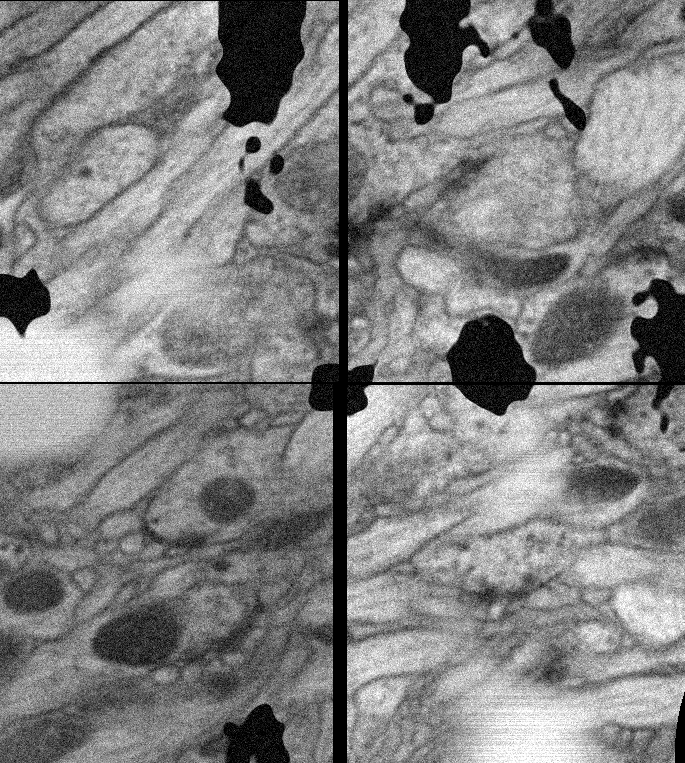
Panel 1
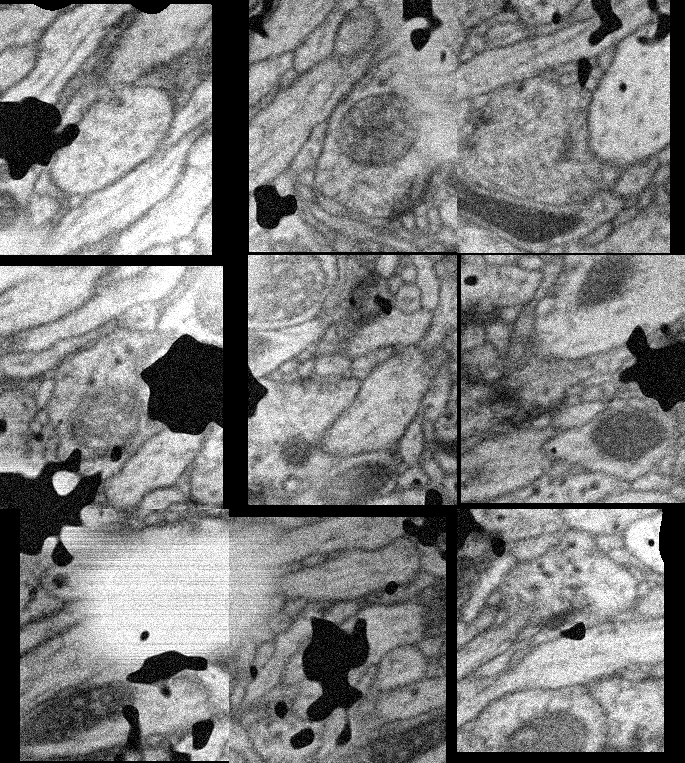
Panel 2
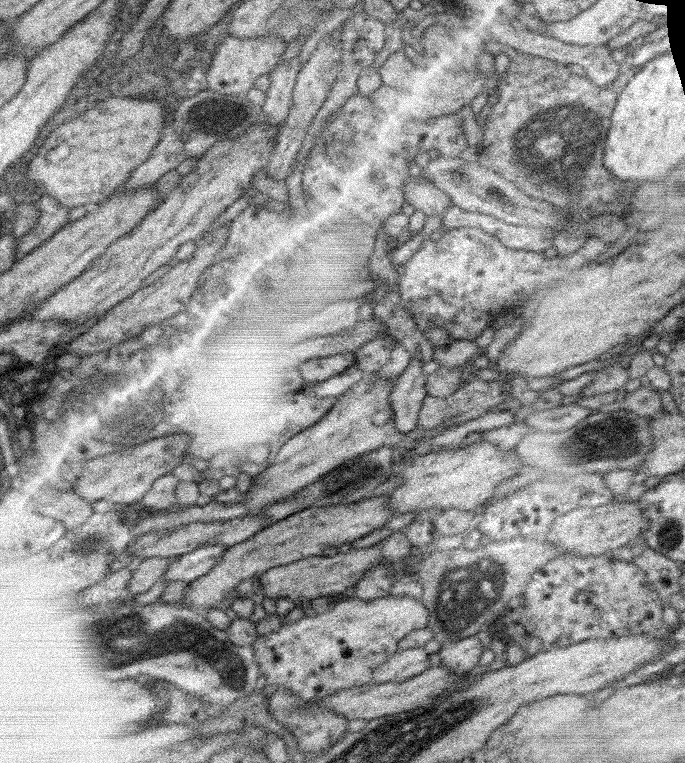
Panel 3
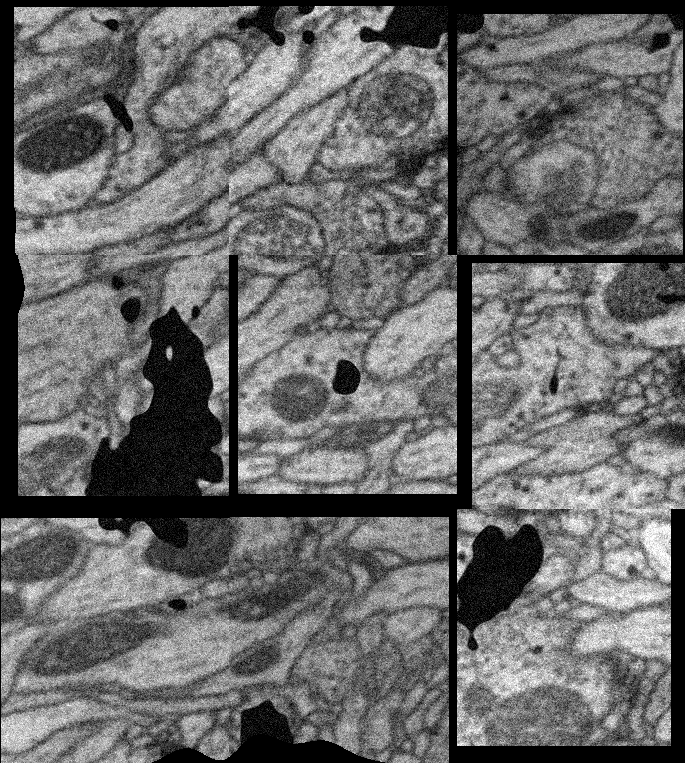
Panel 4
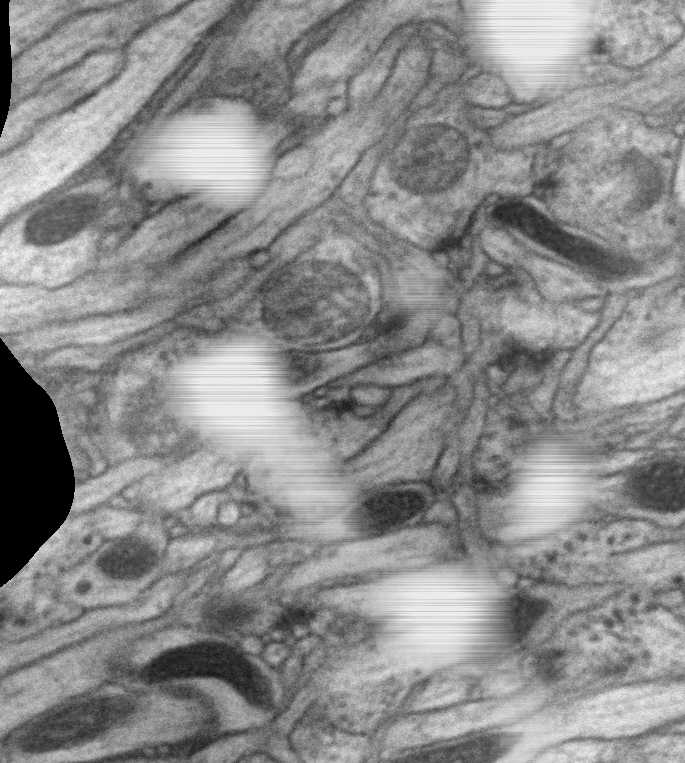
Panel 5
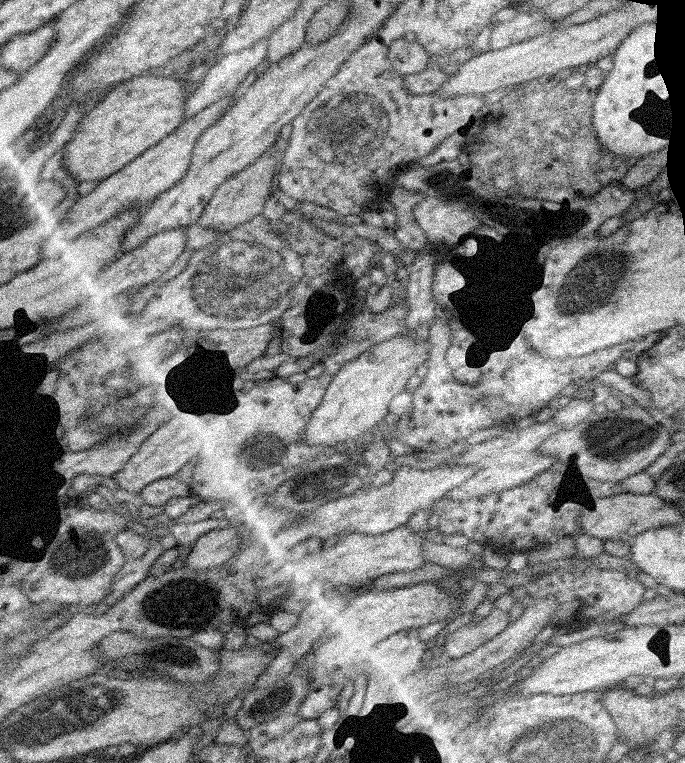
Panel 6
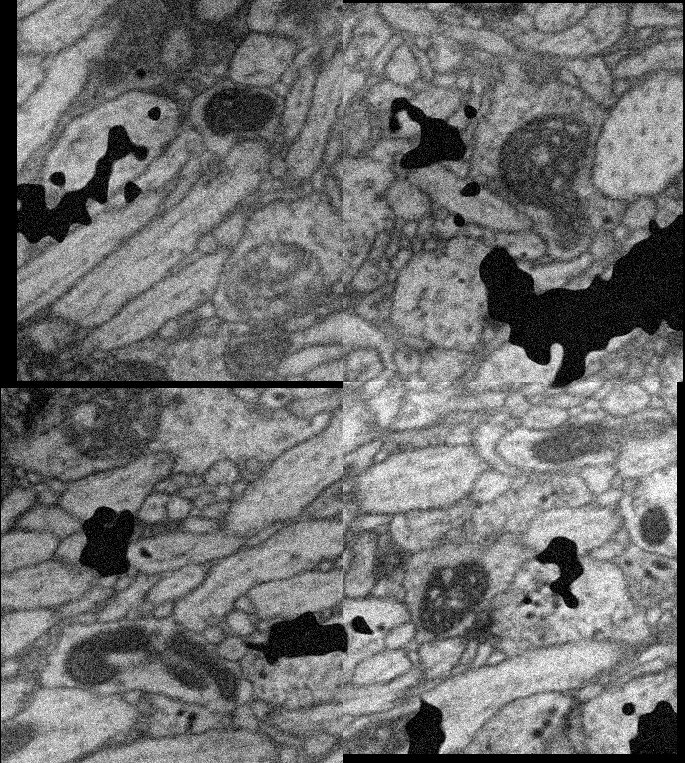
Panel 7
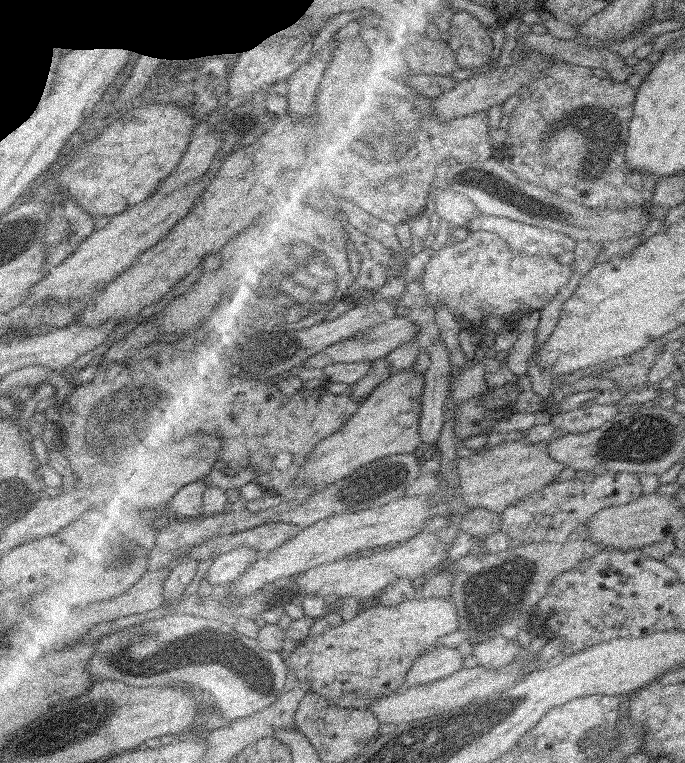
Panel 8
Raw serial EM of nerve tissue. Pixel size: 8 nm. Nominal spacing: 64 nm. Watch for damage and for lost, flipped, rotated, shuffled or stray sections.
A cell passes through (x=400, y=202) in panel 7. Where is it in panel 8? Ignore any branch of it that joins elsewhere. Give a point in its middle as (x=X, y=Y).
(x=457, y=209)

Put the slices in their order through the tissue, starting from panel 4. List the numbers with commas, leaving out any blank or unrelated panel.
4, 1, 6, 2, 5, 8, 3, 7

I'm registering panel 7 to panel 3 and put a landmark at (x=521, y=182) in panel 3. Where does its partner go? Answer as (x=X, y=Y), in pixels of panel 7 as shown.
(x=511, y=192)

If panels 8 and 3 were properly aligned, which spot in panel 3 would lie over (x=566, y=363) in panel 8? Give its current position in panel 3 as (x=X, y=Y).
(x=543, y=361)

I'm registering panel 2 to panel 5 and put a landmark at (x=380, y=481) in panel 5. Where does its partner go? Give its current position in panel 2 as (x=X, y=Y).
(x=350, y=453)

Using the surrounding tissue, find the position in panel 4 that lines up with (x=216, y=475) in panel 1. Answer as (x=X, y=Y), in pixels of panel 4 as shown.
(x=292, y=372)

